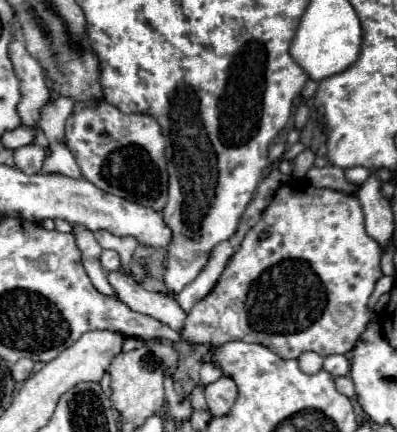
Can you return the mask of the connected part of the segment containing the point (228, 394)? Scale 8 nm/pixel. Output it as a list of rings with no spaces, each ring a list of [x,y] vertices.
[[[221,376],[219,380],[205,386],[205,398],[209,404],[209,412],[213,416],[225,414],[237,400],[237,384],[229,376]]]

